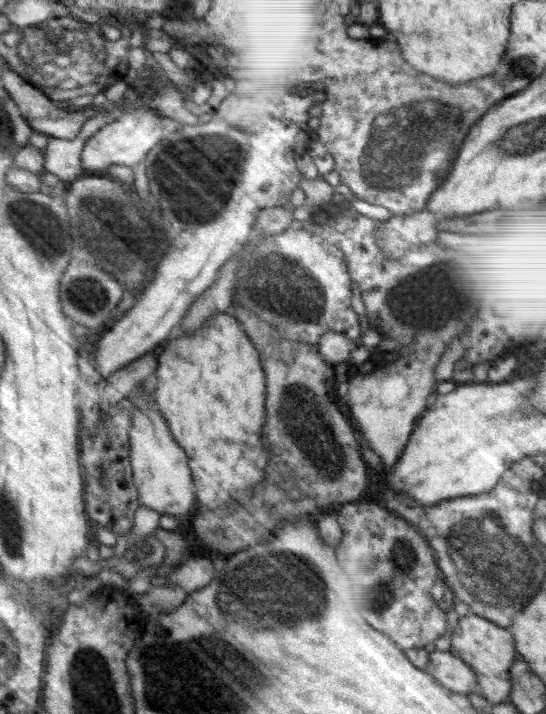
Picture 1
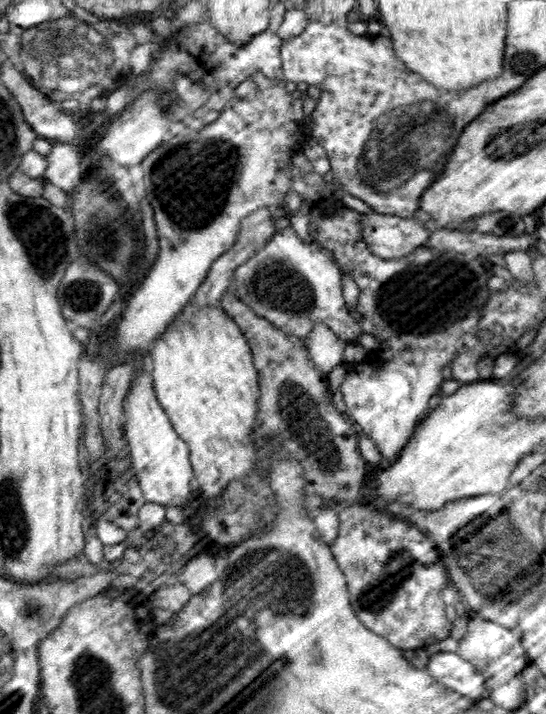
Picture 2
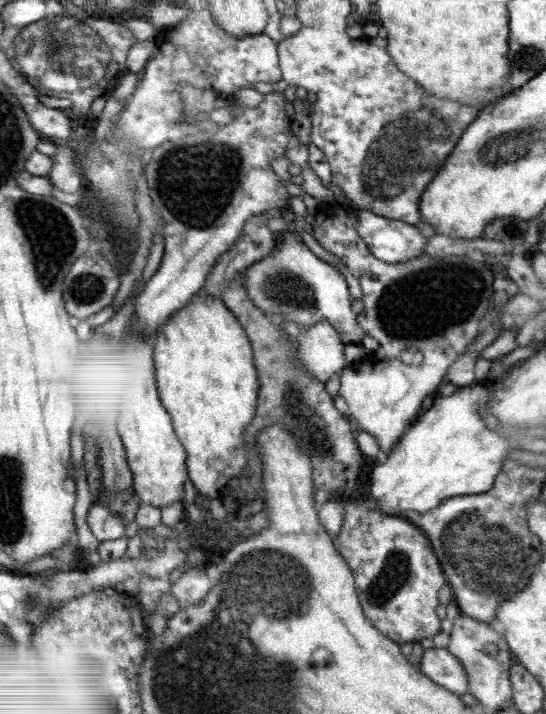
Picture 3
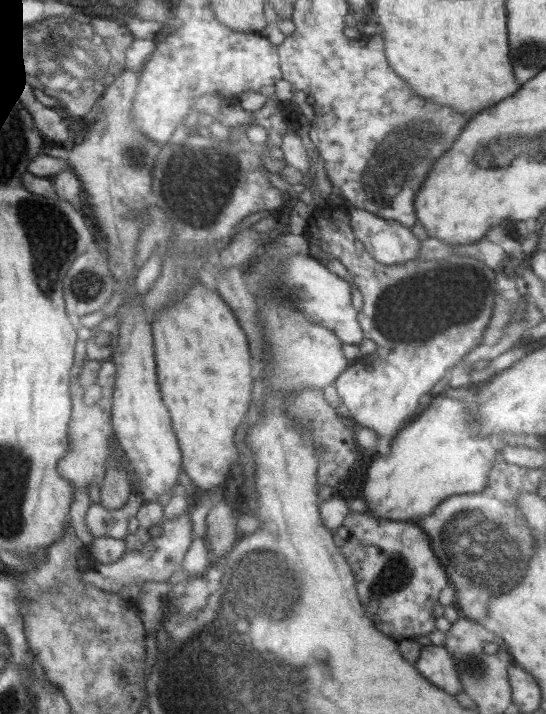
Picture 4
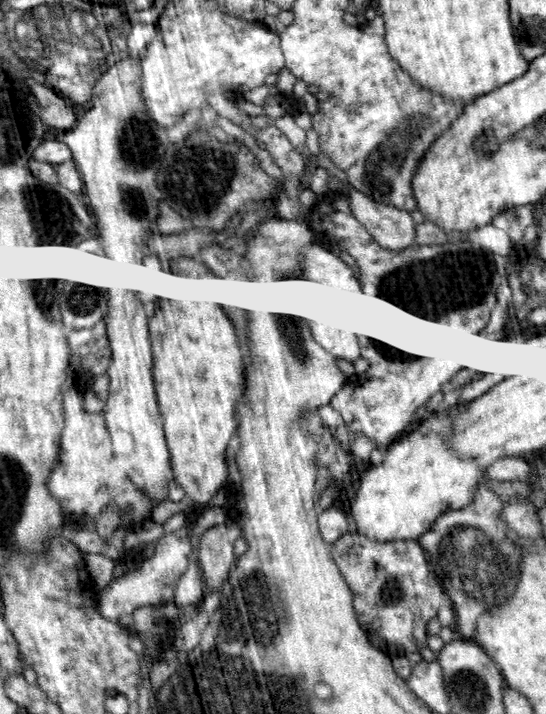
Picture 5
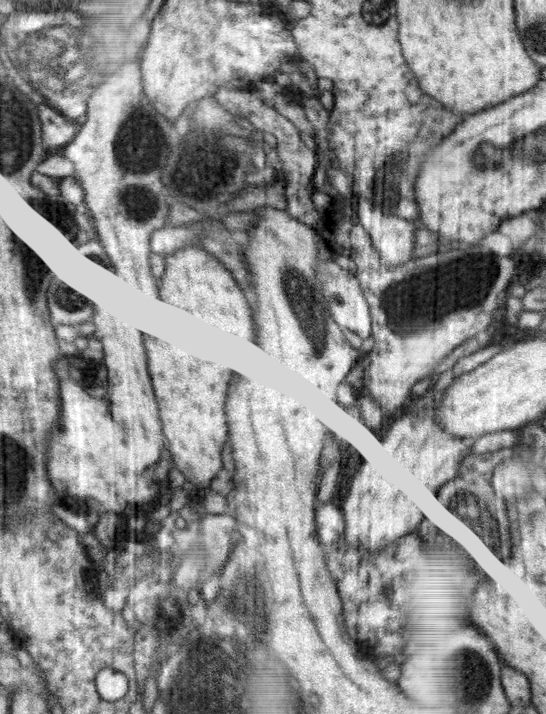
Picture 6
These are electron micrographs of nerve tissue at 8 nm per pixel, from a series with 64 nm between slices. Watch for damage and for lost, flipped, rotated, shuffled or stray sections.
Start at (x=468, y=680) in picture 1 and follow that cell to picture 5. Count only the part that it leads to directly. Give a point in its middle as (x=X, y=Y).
(x=427, y=682)

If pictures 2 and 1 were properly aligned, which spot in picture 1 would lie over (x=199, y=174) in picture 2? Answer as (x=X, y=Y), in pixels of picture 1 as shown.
(x=202, y=173)

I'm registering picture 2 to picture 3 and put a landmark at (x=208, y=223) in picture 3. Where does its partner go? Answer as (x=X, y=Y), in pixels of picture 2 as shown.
(x=203, y=224)

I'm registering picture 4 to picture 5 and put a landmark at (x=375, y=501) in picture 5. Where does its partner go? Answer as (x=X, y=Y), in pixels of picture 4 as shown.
(x=378, y=486)

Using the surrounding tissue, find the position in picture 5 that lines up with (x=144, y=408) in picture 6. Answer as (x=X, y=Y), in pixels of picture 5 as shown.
(x=145, y=414)

